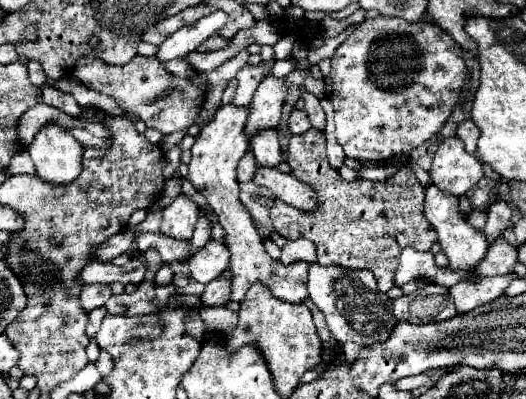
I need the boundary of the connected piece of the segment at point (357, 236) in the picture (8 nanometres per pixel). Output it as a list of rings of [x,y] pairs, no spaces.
[[[317,128],[291,136],[287,152],[287,162],[293,168],[291,174],[315,188],[319,196],[319,210],[305,214],[297,208],[289,208],[281,200],[275,200],[271,220],[275,232],[279,232],[283,238],[311,240],[317,246],[317,264],[369,270],[373,272],[379,290],[387,292],[391,286],[395,286],[393,278],[401,250],[407,246],[415,250],[431,250],[431,246],[437,242],[437,234],[423,214],[425,188],[419,184],[411,168],[403,166],[387,182],[347,182],[329,166],[325,156],[325,136]]]

